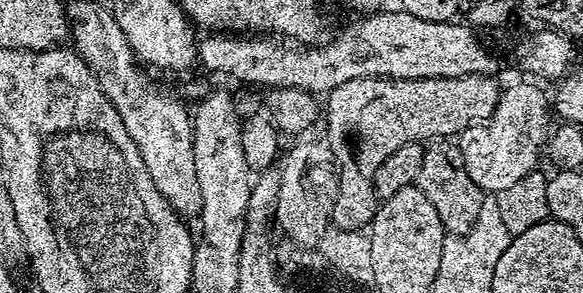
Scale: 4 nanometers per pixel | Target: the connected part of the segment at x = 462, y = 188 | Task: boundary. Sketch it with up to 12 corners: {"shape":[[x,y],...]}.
{"shape":[[462,149],[426,151],[415,183],[450,237],[469,234],[484,192]]}

